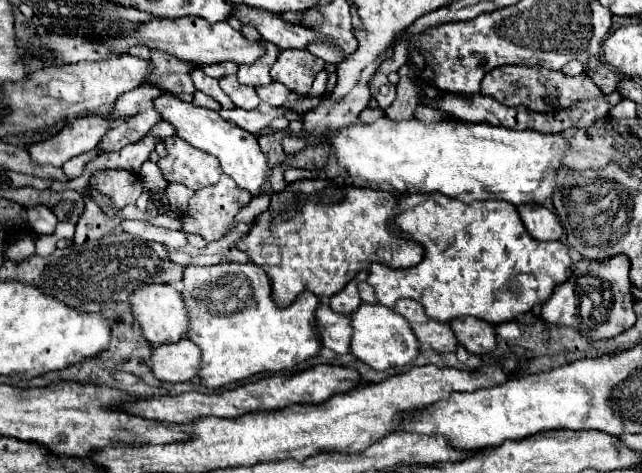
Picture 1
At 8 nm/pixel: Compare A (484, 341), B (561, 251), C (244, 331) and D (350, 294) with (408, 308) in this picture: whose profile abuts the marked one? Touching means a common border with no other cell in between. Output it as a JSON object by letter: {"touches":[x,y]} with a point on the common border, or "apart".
{"A":{"touches":[453,333]},"B":{"touches":[423,309]},"C":"apart","D":"apart"}

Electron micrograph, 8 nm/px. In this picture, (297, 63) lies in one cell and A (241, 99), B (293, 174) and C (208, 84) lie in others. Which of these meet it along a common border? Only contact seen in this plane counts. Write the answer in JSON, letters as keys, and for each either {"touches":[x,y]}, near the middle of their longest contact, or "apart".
{"A":"apart","B":"apart","C":"apart"}

